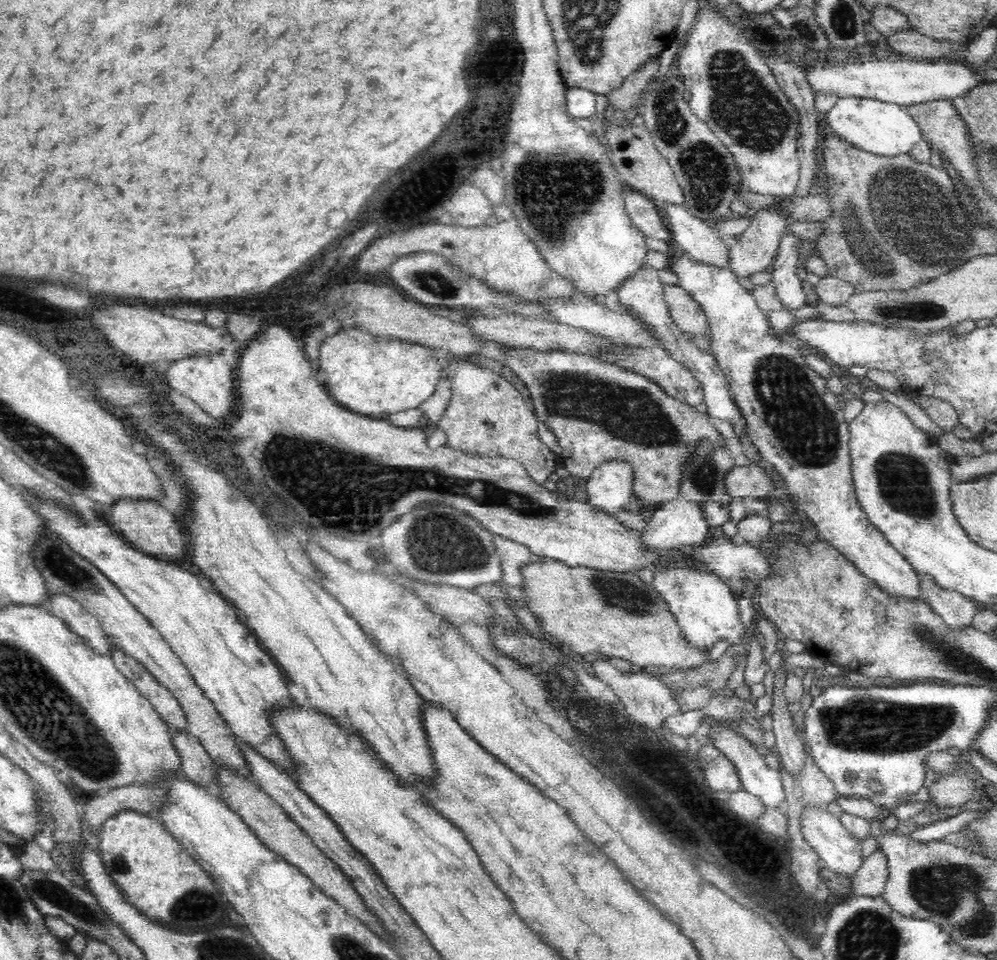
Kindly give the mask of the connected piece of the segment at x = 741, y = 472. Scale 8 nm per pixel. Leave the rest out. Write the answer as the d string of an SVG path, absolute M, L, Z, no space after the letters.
M735 465L724 476L726 493L732 498L746 498L750 496L756 499L769 497L772 492L772 480L766 471L760 466L748 467Z

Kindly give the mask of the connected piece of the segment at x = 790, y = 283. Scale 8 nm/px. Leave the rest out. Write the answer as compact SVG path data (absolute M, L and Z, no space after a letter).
M792 231L782 235L778 254L772 260L772 280L784 309L798 310L806 305L806 293L798 278L798 266L803 262L806 243Z

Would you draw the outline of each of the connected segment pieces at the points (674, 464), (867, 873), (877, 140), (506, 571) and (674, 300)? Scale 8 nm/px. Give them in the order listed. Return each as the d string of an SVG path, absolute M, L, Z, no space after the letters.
M501 346L500 354L499 364L510 367L528 388L534 415L538 422L548 426L554 433L562 446L563 465L572 476L587 481L604 463L622 459L634 471L634 499L646 500L651 505L662 504L679 495L683 470L702 441L708 441L714 449L726 447L724 430L717 429L706 412L670 397L660 386L642 375L603 364L590 355L570 350L542 351Z
M877 848L865 857L853 878L851 892L856 896L880 896L888 880L887 856Z
M839 98L827 114L829 129L851 146L875 156L896 157L909 154L924 140L919 125L905 107L881 102L874 98Z
M499 534L492 535L494 548L498 554L502 568L502 579L510 587L519 587L523 584L521 567L535 559L533 552L522 543L514 542L509 538L504 538Z
M665 284L664 300L668 303L671 317L686 334L707 335L710 325L700 303L696 302L680 285Z

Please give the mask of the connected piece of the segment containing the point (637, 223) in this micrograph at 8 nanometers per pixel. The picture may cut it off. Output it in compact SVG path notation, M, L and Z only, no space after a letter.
M638 191L626 194L624 198L625 211L633 222L633 226L646 237L671 239L671 231L664 217L649 197Z

